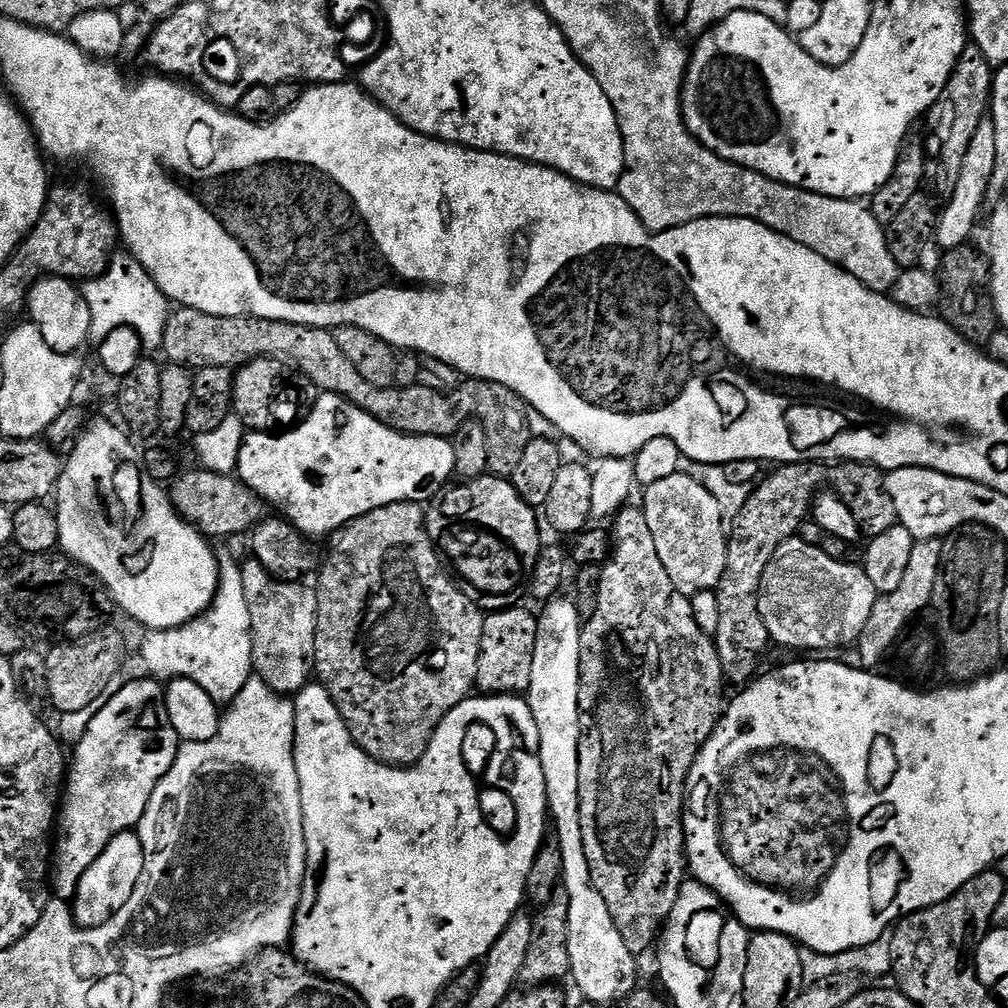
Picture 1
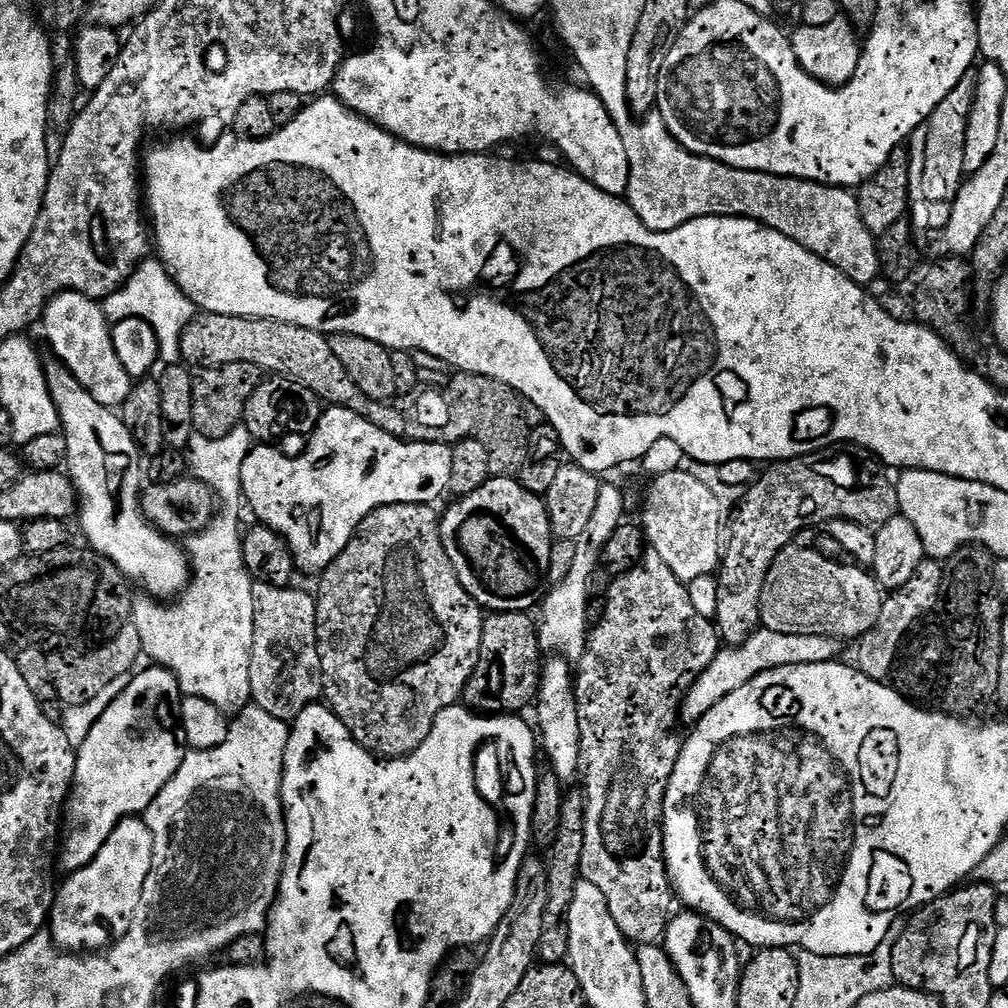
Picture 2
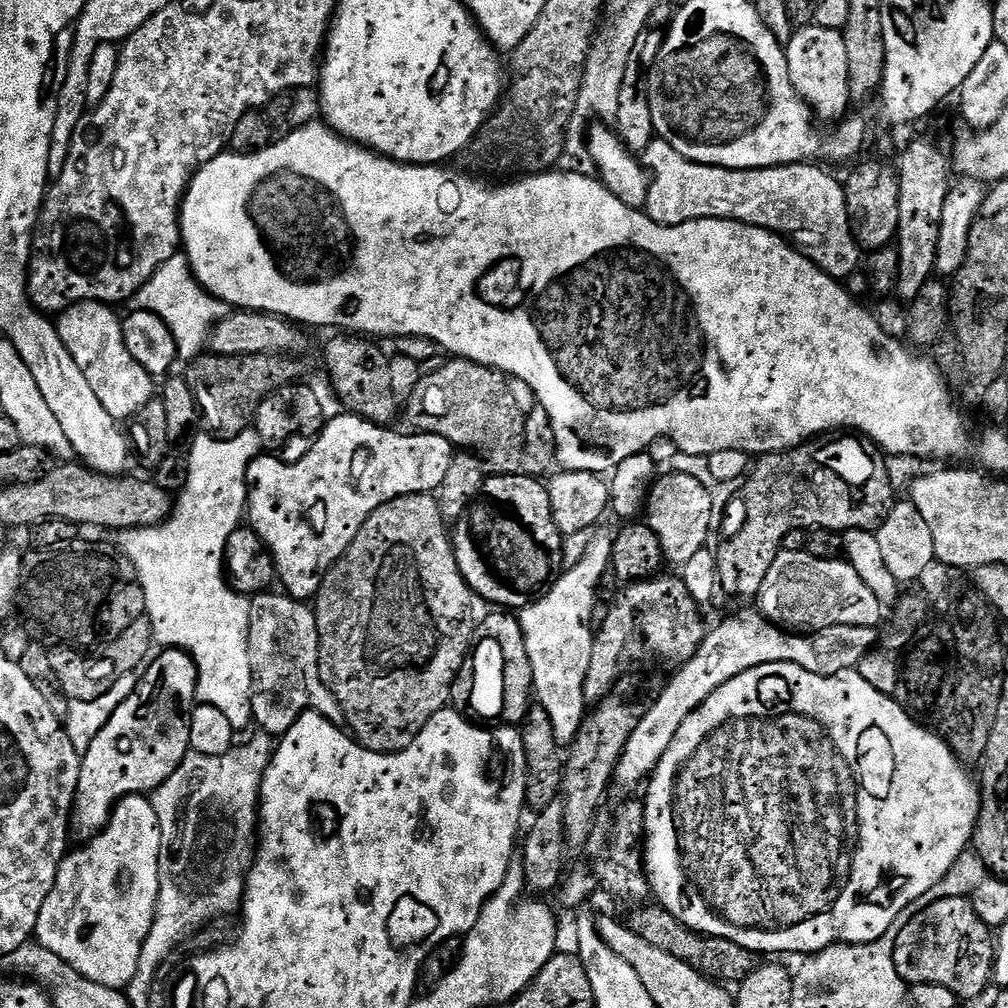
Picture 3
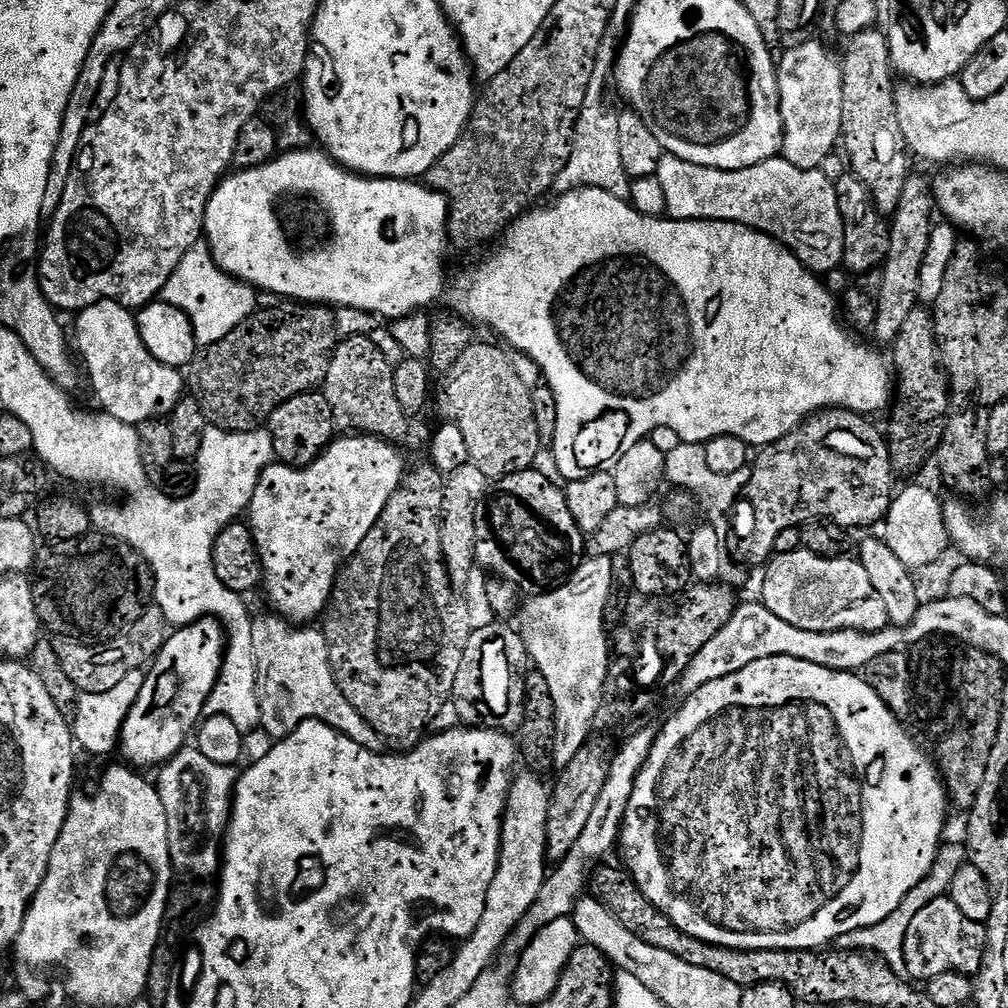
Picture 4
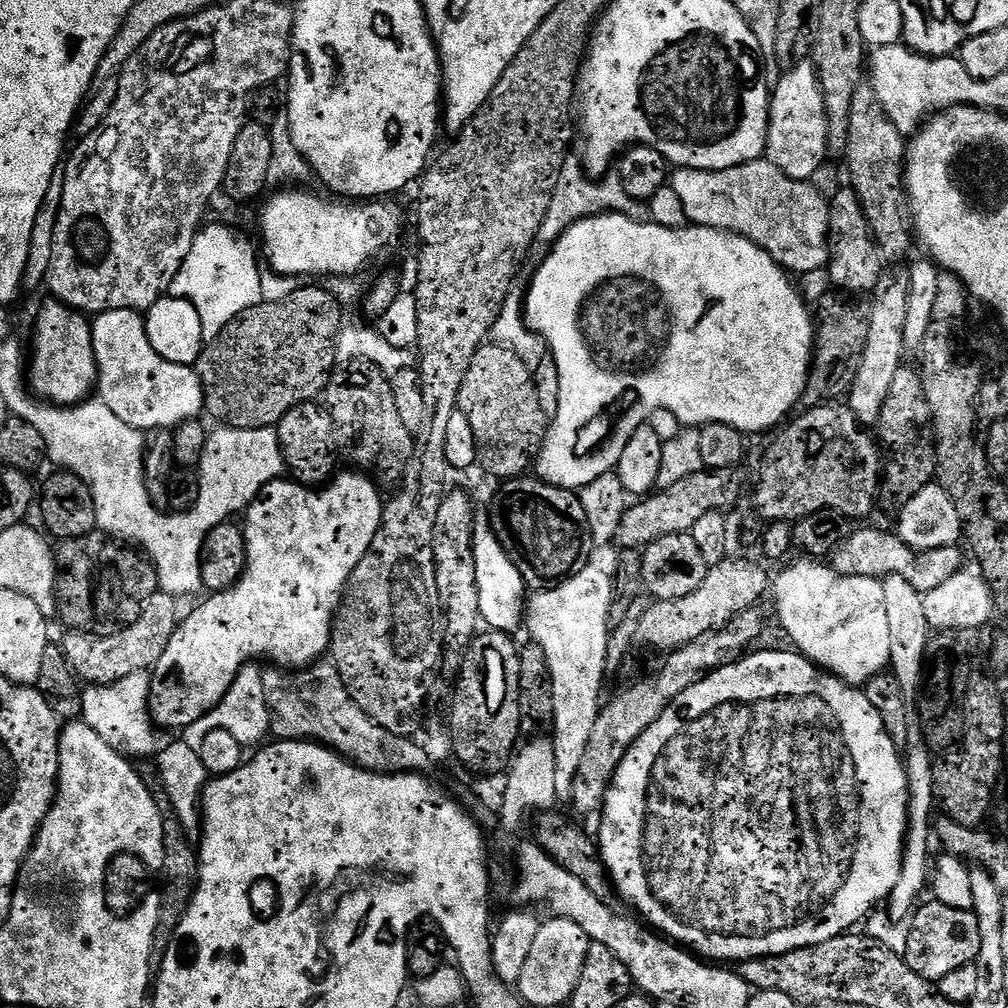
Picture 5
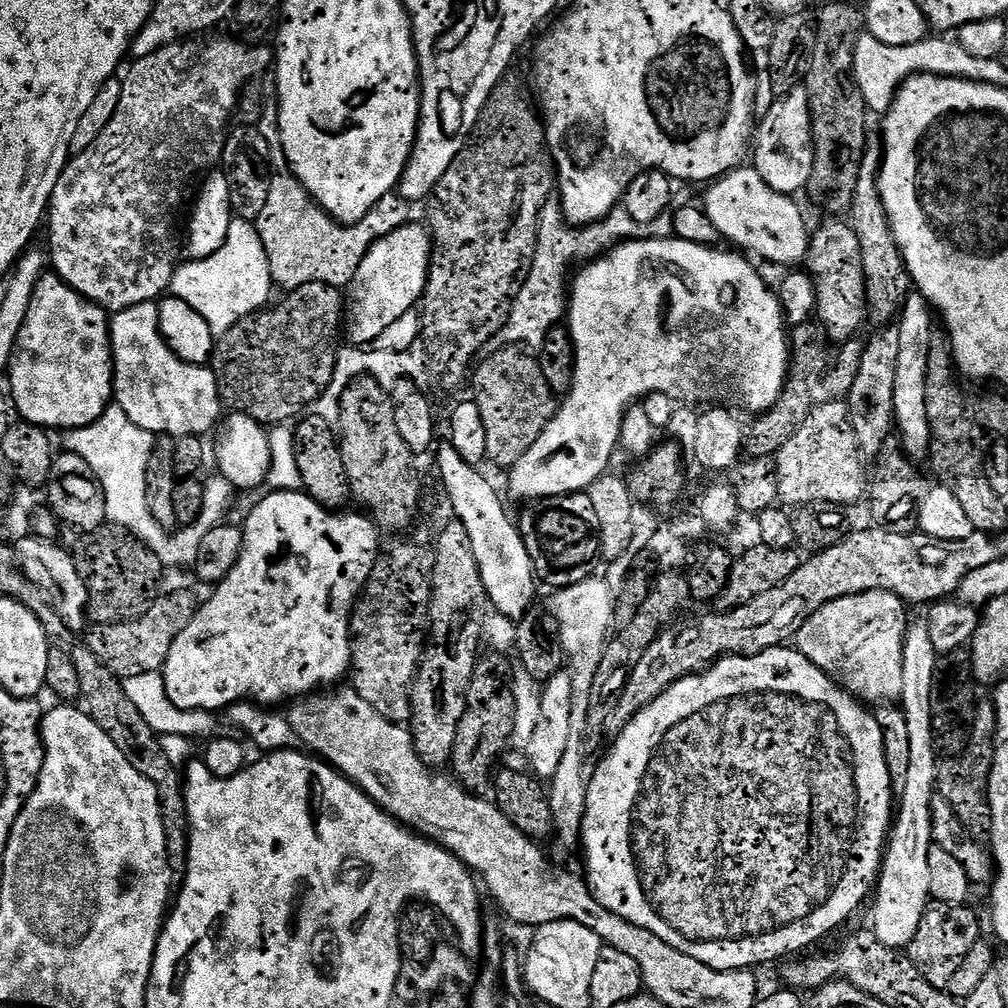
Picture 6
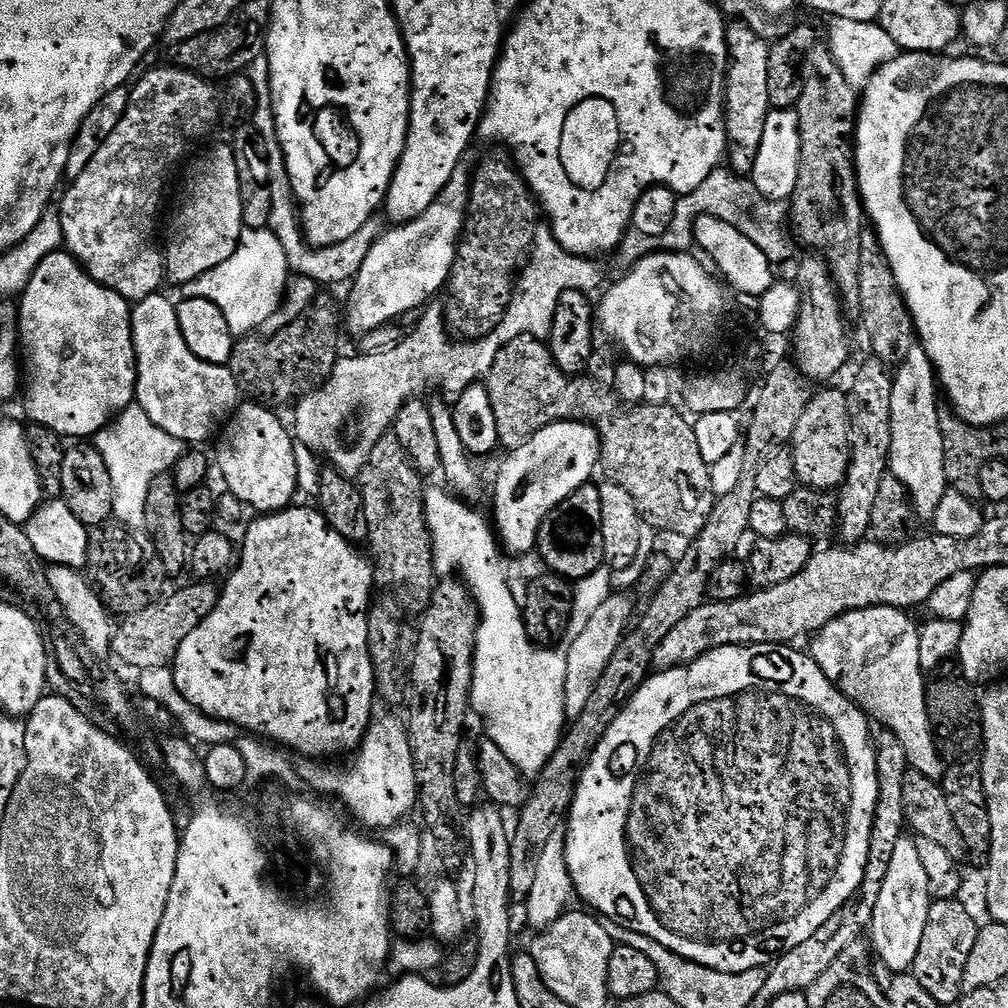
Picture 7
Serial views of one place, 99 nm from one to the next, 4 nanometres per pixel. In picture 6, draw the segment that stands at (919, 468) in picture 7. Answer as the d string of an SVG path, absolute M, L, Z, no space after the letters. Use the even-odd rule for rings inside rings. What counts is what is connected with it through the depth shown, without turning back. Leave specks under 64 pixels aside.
M909 294L904 298L904 306L894 328L898 333L898 366L894 370L894 428L900 447L909 458L927 457L932 446L926 398L926 366L930 362L930 346L934 335L932 316L934 320L934 309L925 296Z

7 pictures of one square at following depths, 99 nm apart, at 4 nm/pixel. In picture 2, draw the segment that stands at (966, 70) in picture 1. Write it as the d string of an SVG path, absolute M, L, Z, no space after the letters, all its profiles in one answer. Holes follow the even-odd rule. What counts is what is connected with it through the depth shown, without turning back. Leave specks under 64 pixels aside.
M970 71L934 106L930 118L920 123L910 137L906 152L910 166L910 186L908 187L908 215L913 233L943 233L950 222L952 203L961 184L966 179L964 155L966 154L966 126L970 122L970 110L974 110L976 93L975 71Z

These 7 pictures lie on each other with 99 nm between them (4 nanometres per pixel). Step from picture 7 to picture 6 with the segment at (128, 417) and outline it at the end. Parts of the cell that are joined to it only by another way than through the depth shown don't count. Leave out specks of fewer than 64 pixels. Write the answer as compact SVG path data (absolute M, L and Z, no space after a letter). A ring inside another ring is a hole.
M113 402L108 405L102 418L95 420L89 428L73 428L65 436L68 437L65 438L63 447L78 454L78 458L86 458L90 470L94 470L94 474L100 479L100 485L106 494L106 514L115 527L133 532L169 569L184 568L187 564L188 567L195 565L202 538L206 538L211 528L227 519L226 514L238 496L237 489L227 479L221 476L208 478L204 485L206 493L202 514L197 522L183 525L169 534L158 522L154 522L154 514L150 514L146 504L147 463L152 454L153 433L142 430L142 426L134 426L134 422L126 418L126 410Z

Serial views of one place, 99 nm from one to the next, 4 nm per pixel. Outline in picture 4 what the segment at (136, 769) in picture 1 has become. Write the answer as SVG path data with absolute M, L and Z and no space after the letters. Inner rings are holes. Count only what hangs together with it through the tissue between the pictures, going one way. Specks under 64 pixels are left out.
M216 618L197 620L195 624L185 624L177 627L176 632L165 639L160 652L147 669L145 684L133 704L123 726L121 726L118 741L118 752L125 756L129 765L145 770L151 764L163 766L172 757L177 756L181 748L189 743L194 729L202 719L202 713L214 686L220 677L220 667L224 665L226 651L226 633Z

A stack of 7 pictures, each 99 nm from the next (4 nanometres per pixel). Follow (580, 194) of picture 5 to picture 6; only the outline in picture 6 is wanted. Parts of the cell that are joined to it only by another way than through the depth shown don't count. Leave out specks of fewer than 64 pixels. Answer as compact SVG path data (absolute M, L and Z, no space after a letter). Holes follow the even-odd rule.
M549 202L540 216L537 246L540 256L534 254L536 272L530 270L528 277L532 280L532 288L548 280L548 296L552 296L552 288L566 288L569 283L568 267L571 264L580 266L585 262L598 260L605 252L611 252L628 240L667 240L672 235L672 218L668 214L659 216L654 222L634 222L634 218L630 218L630 214L626 214L623 207L618 206L598 222L577 226L568 223L563 211L557 205L555 208L555 203Z

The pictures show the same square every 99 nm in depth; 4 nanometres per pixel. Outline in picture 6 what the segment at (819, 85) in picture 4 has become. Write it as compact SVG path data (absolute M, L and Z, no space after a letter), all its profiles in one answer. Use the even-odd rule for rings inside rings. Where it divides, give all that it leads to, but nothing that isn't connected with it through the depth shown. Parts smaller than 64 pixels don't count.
M803 86L779 97L768 112L759 117L754 132L754 167L758 174L774 190L792 196L803 193L814 166L814 146L812 145L812 123L808 113L808 95Z

